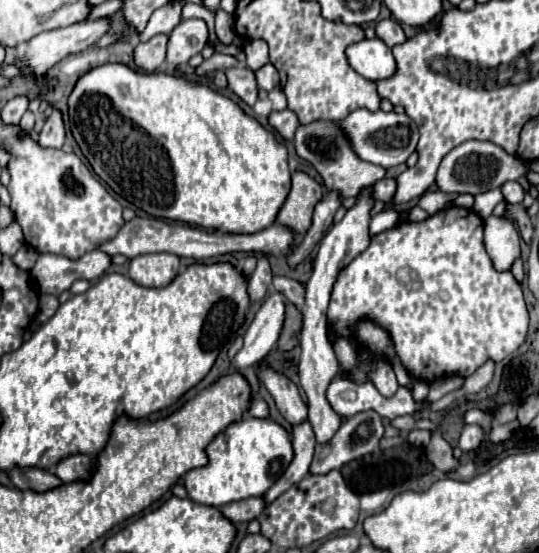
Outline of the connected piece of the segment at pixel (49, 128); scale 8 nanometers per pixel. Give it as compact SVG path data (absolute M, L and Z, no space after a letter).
M58 109L52 111L48 121L44 123L42 133L38 135L40 147L62 147L64 145L64 121Z

